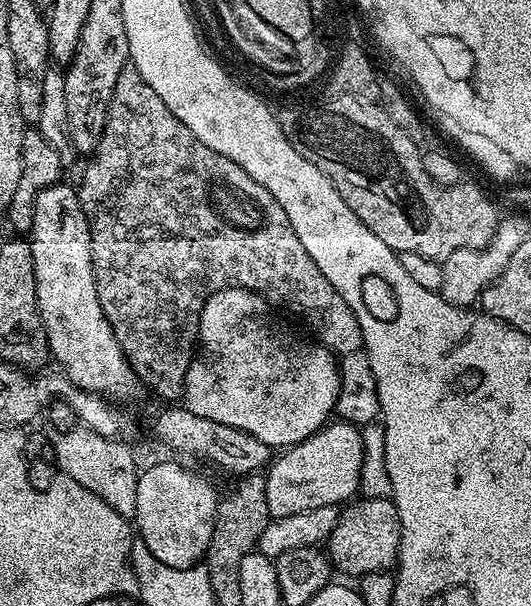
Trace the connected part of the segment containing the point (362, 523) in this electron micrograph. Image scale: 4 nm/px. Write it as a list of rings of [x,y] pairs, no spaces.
[[[390,498],[357,499],[346,504],[338,512],[335,531],[331,531],[327,542],[327,556],[336,572],[338,569],[349,577],[360,579],[368,573],[392,570],[400,542],[401,524],[392,500]]]

